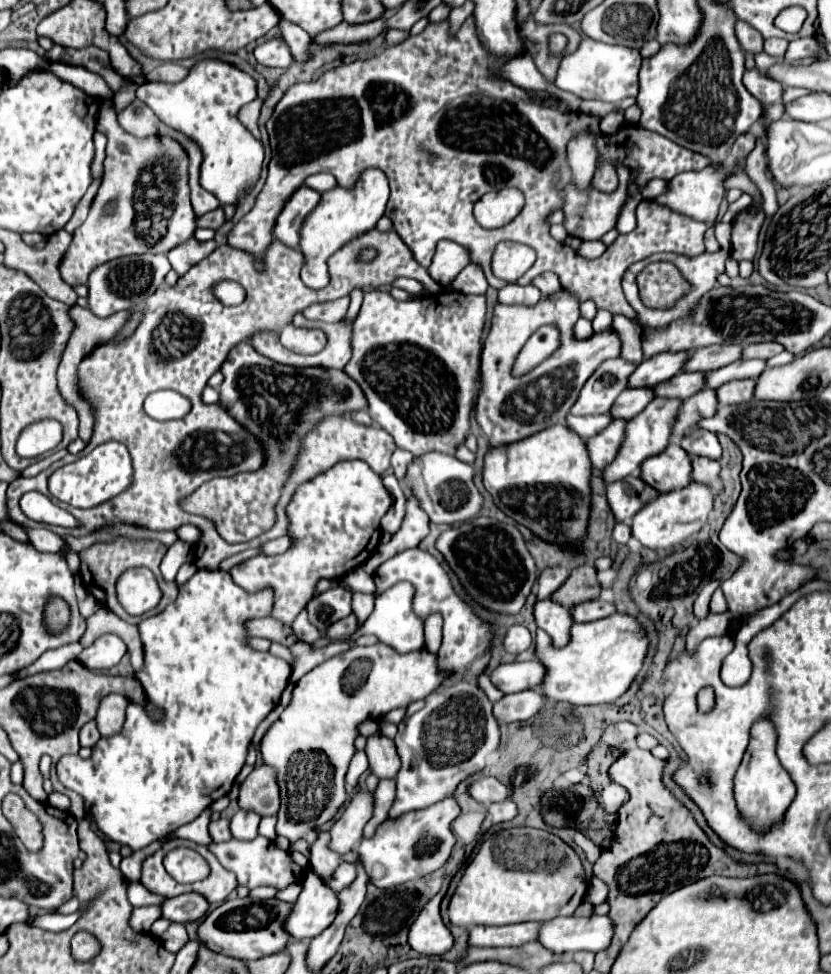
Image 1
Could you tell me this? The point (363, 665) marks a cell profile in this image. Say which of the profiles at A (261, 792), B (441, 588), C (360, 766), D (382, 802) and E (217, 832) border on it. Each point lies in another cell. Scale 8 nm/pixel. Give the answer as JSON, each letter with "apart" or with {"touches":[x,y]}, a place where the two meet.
{"A":{"touches":[277,784]},"B":{"touches":[439,686]},"C":{"touches":[346,771]},"D":"apart","E":"apart"}

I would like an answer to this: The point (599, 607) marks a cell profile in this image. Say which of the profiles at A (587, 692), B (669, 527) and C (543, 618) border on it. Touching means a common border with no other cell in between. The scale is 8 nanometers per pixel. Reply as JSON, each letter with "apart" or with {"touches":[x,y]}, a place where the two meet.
{"A":{"touches":[595,619]},"B":"apart","C":{"touches":[571,617]}}

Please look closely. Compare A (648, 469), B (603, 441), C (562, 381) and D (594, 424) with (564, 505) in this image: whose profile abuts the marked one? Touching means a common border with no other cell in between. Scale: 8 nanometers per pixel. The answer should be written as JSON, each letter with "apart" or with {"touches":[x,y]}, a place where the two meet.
{"A":"apart","B":{"touches":[587,453]},"C":{"touches":[527,436]},"D":{"touches":[573,432]}}

